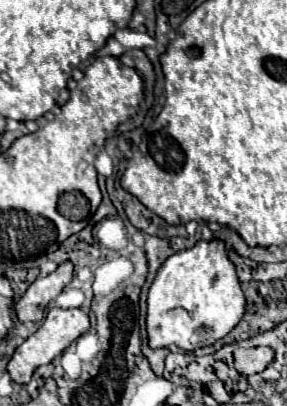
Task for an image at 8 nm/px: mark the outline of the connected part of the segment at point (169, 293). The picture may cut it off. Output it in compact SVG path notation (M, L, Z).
M219 239L197 241L191 249L183 249L171 255L157 271L149 295L147 295L147 337L151 349L161 347L179 347L183 351L195 351L199 347L211 345L217 339L223 339L243 317L245 297L241 283L235 275L235 265L225 255L225 245Z

